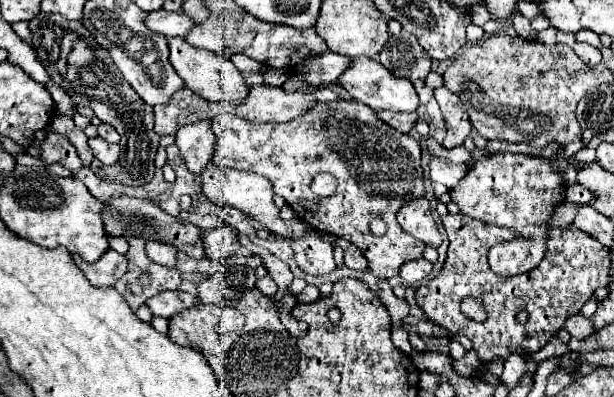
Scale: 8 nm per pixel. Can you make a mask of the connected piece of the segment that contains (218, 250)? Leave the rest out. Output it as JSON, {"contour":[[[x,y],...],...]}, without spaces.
{"contour":[[[221,223],[219,227],[205,233],[203,243],[205,243],[207,257],[211,257],[215,261],[225,259],[229,253],[233,253],[233,251],[237,251],[241,247],[239,235],[235,233],[235,229],[229,223]]]}

